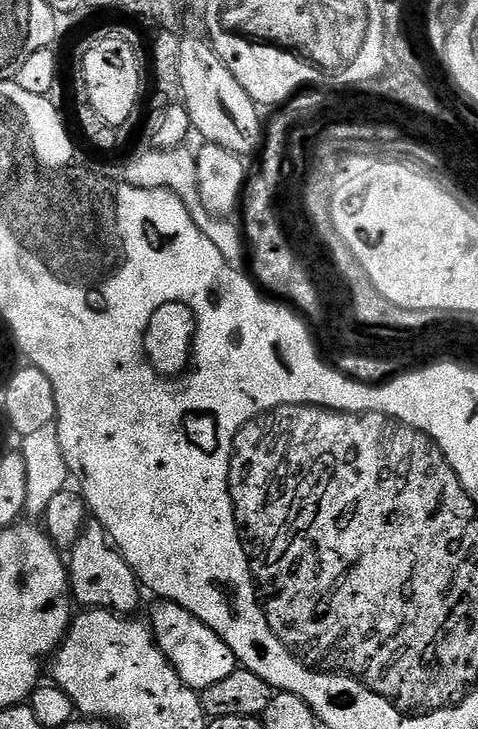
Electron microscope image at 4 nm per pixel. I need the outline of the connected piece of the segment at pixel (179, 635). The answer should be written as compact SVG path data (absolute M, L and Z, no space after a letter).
M160 600L152 608L152 620L150 619L150 631L156 639L156 645L162 650L162 654L174 666L178 678L186 686L203 690L214 686L214 682L222 682L222 678L230 678L238 667L234 650L210 630L190 610L178 606L169 600Z

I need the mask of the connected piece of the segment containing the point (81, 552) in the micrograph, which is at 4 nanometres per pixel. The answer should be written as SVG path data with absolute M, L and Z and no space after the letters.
M89 522L84 525L78 542L70 549L66 563L70 592L77 605L84 604L80 606L85 609L107 608L109 612L117 614L135 613L132 611L140 604L142 585L101 524Z

